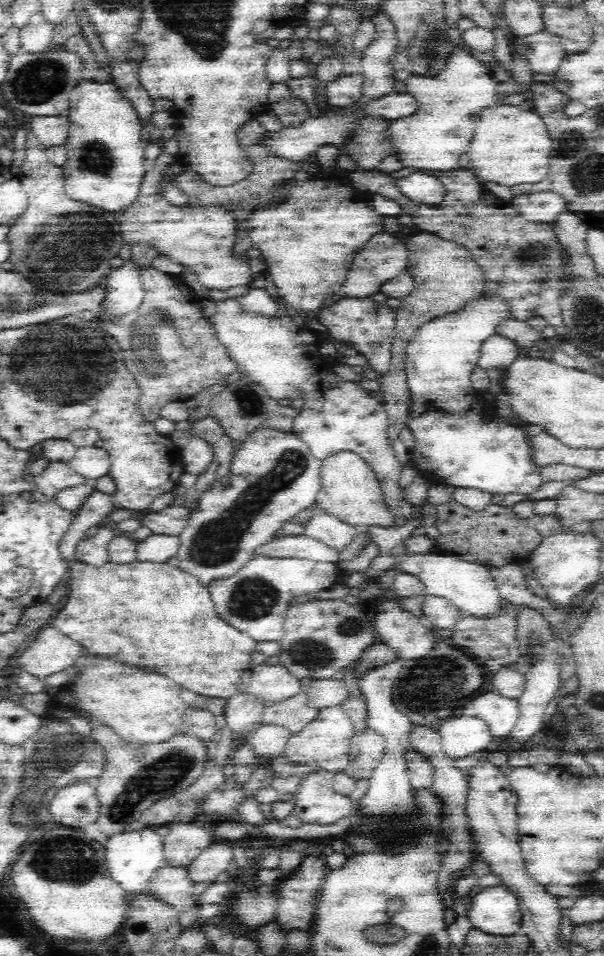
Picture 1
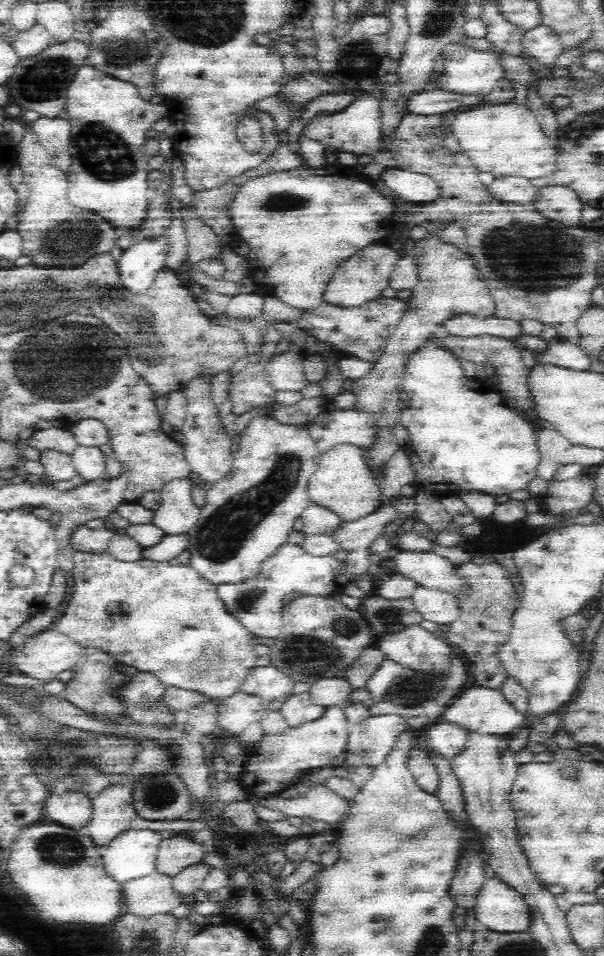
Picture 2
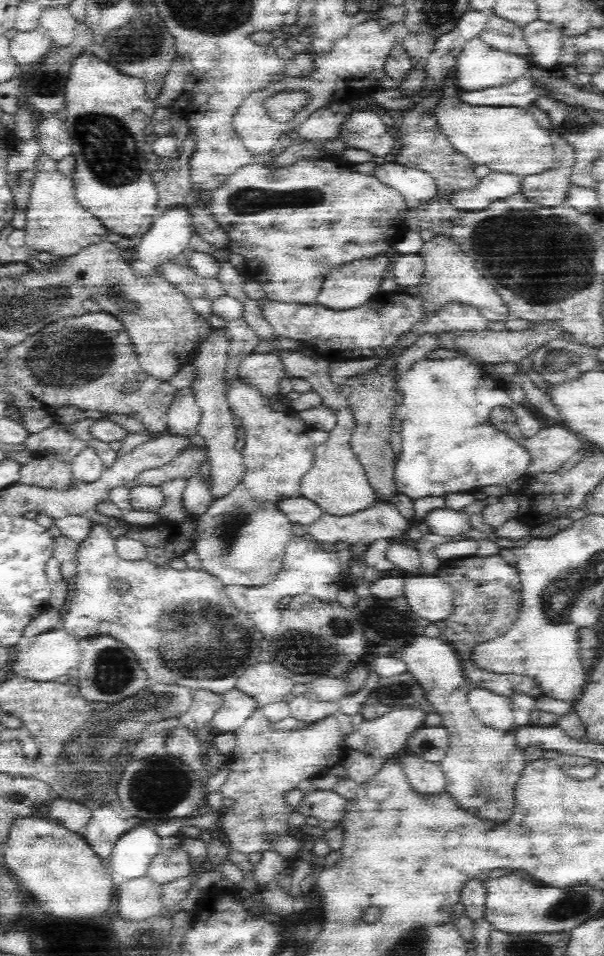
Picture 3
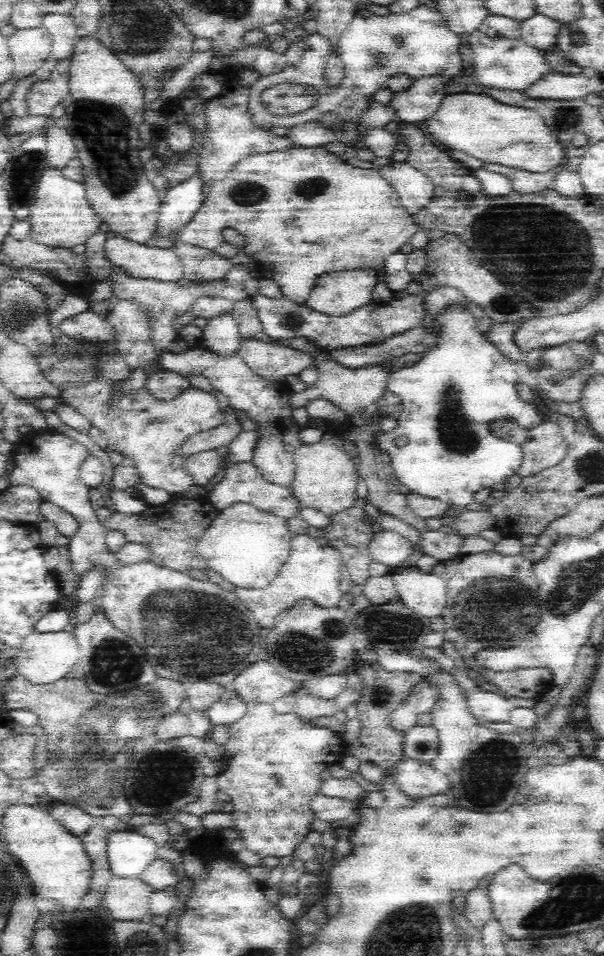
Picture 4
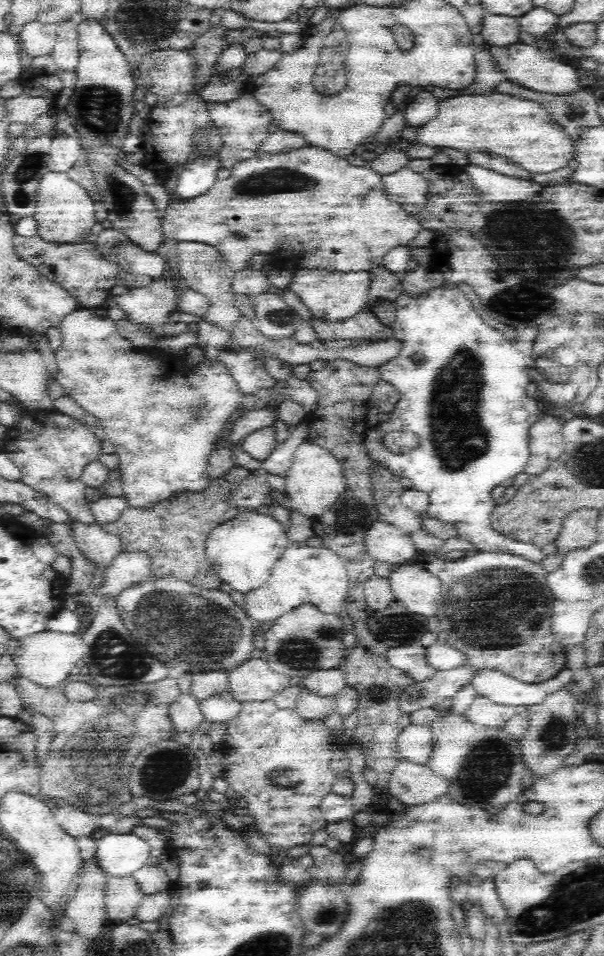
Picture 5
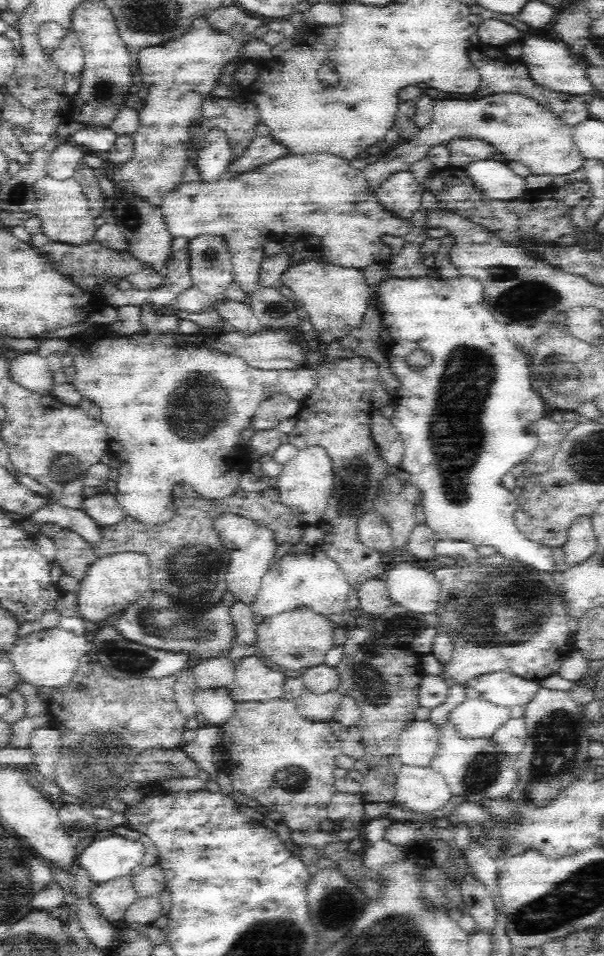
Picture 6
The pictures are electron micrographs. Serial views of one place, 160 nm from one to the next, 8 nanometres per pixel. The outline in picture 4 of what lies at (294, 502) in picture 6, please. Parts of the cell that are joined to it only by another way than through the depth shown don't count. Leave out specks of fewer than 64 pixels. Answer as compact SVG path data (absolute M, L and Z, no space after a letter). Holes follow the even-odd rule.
M328 435L320 442L302 443L294 449L295 472L290 487L300 505L328 516L354 504L359 473L343 449L344 441L341 436Z

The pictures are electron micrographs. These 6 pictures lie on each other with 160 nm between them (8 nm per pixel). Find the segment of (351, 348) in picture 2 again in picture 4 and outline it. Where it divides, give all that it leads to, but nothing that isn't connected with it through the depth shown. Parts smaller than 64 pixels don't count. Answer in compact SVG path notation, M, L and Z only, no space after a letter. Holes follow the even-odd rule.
M258 294L250 296L250 299L254 303L262 328L269 339L286 340L286 338L304 337L324 351L378 344L387 338L418 327L419 319L426 312L421 296L408 294L404 298L393 298L390 303L370 302L341 317L316 312L304 304L299 305L284 297L276 299Z

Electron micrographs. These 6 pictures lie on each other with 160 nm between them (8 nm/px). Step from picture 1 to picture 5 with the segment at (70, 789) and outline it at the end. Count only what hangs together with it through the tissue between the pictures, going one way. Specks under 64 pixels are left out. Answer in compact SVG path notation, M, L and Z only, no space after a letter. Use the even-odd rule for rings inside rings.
M61 803L60 806L62 808L58 807L54 812L55 818L58 819L62 829L75 839L90 836L97 827L101 827L101 815L84 812L67 803Z

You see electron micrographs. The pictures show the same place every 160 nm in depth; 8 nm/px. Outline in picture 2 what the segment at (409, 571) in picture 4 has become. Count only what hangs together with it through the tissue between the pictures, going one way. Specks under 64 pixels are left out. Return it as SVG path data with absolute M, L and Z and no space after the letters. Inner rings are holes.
M416 585L411 594L413 607L424 620L450 624L459 615L457 597L438 588Z

